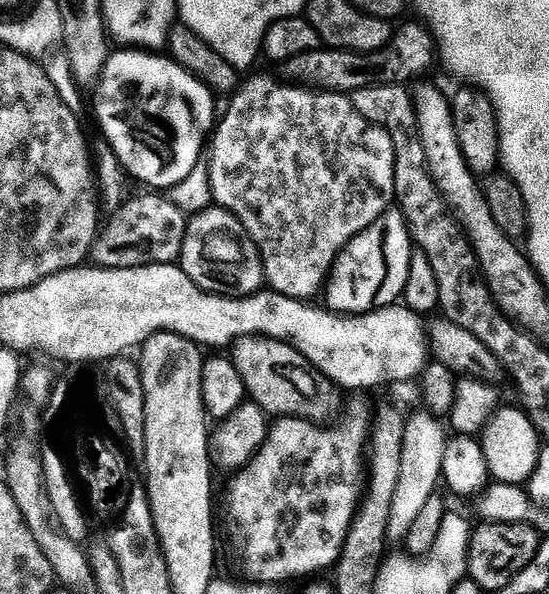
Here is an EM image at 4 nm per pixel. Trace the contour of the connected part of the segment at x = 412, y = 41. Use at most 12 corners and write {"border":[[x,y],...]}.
{"border":[[421,23],[374,53],[322,47],[284,62],[286,82],[351,95],[435,65]]}

